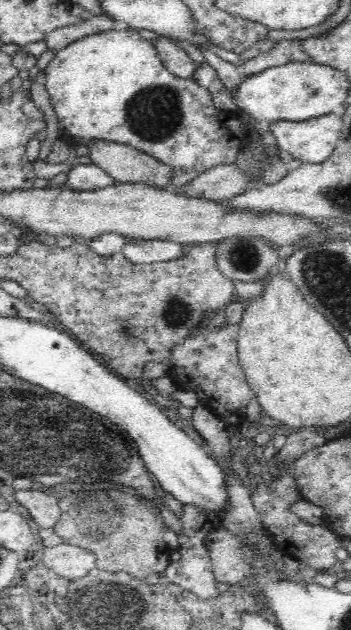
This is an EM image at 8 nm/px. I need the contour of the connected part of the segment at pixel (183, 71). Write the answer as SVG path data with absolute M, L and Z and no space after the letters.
M167 37L159 38L155 42L154 47L160 59L164 61L168 71L172 72L175 76L192 78L198 69L199 64L191 60L189 54L183 48L173 44Z

